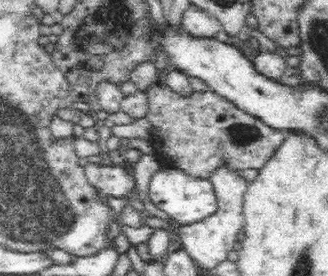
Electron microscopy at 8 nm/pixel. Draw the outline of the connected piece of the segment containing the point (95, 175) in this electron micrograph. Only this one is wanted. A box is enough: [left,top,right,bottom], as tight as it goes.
[84,160,136,197]

